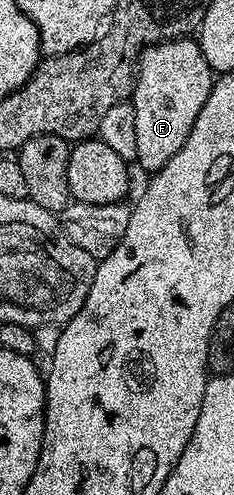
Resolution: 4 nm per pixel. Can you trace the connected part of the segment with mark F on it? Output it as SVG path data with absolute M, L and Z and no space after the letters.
M188 36L174 37L172 41L159 41L155 45L146 45L141 50L137 62L135 84L131 94L131 104L135 111L135 147L137 148L136 164L152 175L163 168L187 143L187 135L191 135L191 127L195 127L195 119L199 119L199 111L203 111L203 103L207 103L207 95L211 95L215 74L207 63L200 44Z

